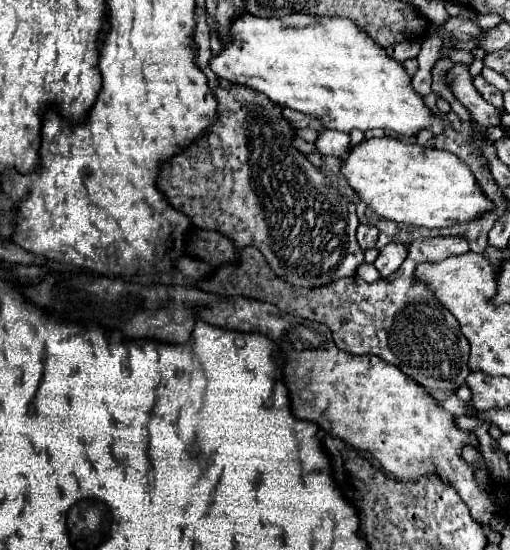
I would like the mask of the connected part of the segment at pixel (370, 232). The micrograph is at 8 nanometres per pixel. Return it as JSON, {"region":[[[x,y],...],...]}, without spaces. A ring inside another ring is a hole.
{"region":[[[359,224],[357,228],[357,241],[363,250],[373,248],[378,239],[379,231],[377,228],[365,224]]]}

